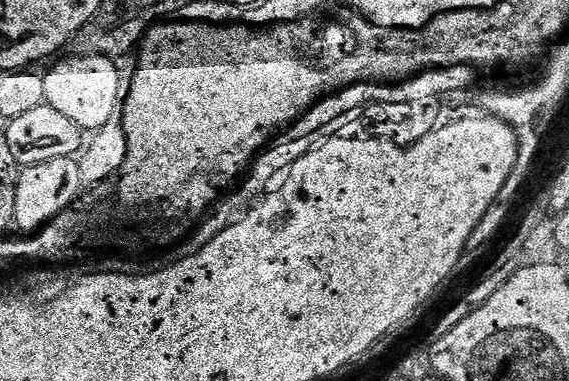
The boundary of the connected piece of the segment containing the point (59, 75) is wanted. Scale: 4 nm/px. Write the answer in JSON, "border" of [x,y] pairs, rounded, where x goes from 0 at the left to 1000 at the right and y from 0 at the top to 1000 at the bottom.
{"border":[[[142,139],[137,155],[114,155],[86,189],[77,189],[81,273],[95,281],[112,307],[121,307],[137,333],[169,349],[188,312],[204,304],[216,249],[216,207],[197,152],[169,139]]]}

